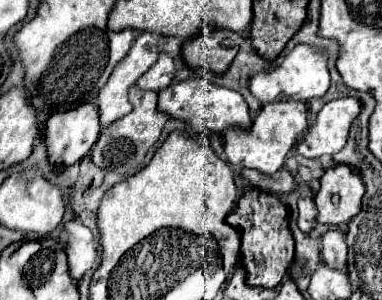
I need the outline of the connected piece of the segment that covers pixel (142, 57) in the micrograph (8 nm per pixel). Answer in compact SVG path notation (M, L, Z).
M141 32L139 38L133 42L129 54L123 58L121 66L117 66L117 70L113 70L111 78L107 80L107 84L101 88L99 96L97 96L97 106L99 106L99 116L101 116L101 126L109 126L111 122L115 122L117 118L125 116L127 110L131 108L129 100L127 100L127 90L139 80L139 76L143 76L145 70L149 70L159 54L161 54L161 46L163 46L163 36L161 34L155 34L155 32Z

